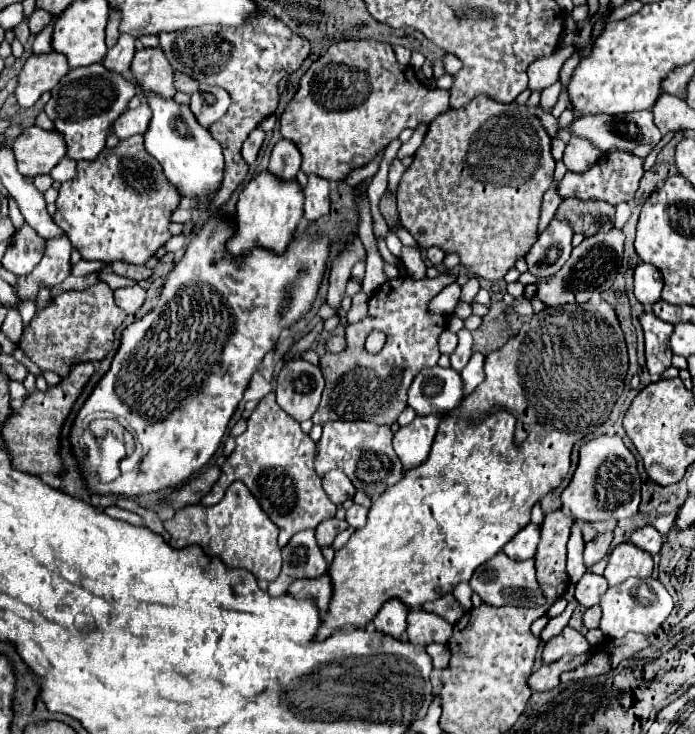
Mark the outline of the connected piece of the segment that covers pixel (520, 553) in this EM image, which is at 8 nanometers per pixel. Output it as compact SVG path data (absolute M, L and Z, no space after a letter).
M530 522L502 550L512 560L528 560L528 558L534 558L538 540L540 540L540 528Z

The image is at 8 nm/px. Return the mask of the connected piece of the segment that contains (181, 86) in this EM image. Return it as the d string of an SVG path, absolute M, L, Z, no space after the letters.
M174 72L174 86L176 90L186 92L186 94L194 94L194 90L198 90L198 82L184 72Z

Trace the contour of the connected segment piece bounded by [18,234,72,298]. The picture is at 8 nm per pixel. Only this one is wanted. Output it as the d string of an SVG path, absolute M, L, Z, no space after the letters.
M66 234L46 240L46 248L44 248L44 256L40 264L28 276L18 278L20 294L24 298L36 298L40 286L54 288L64 278L68 278L70 276L70 250L72 250L72 244L68 242Z

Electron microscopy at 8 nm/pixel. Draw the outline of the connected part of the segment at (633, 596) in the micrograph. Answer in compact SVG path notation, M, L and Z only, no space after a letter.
M628 578L626 582L618 586L610 586L602 598L602 618L600 618L600 630L606 638L624 638L626 632L638 632L638 634L652 634L660 628L660 624L670 616L672 612L672 596L666 592L666 588L656 578Z

